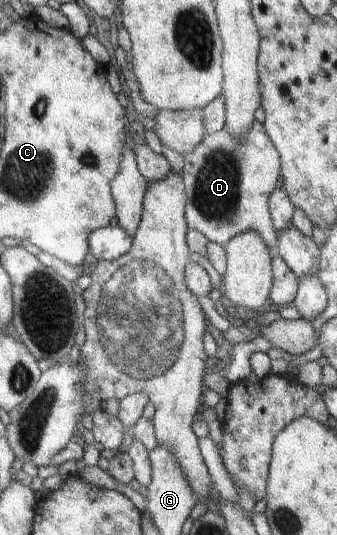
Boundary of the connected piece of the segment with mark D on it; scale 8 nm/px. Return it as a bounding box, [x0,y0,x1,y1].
[181,121,281,253]

